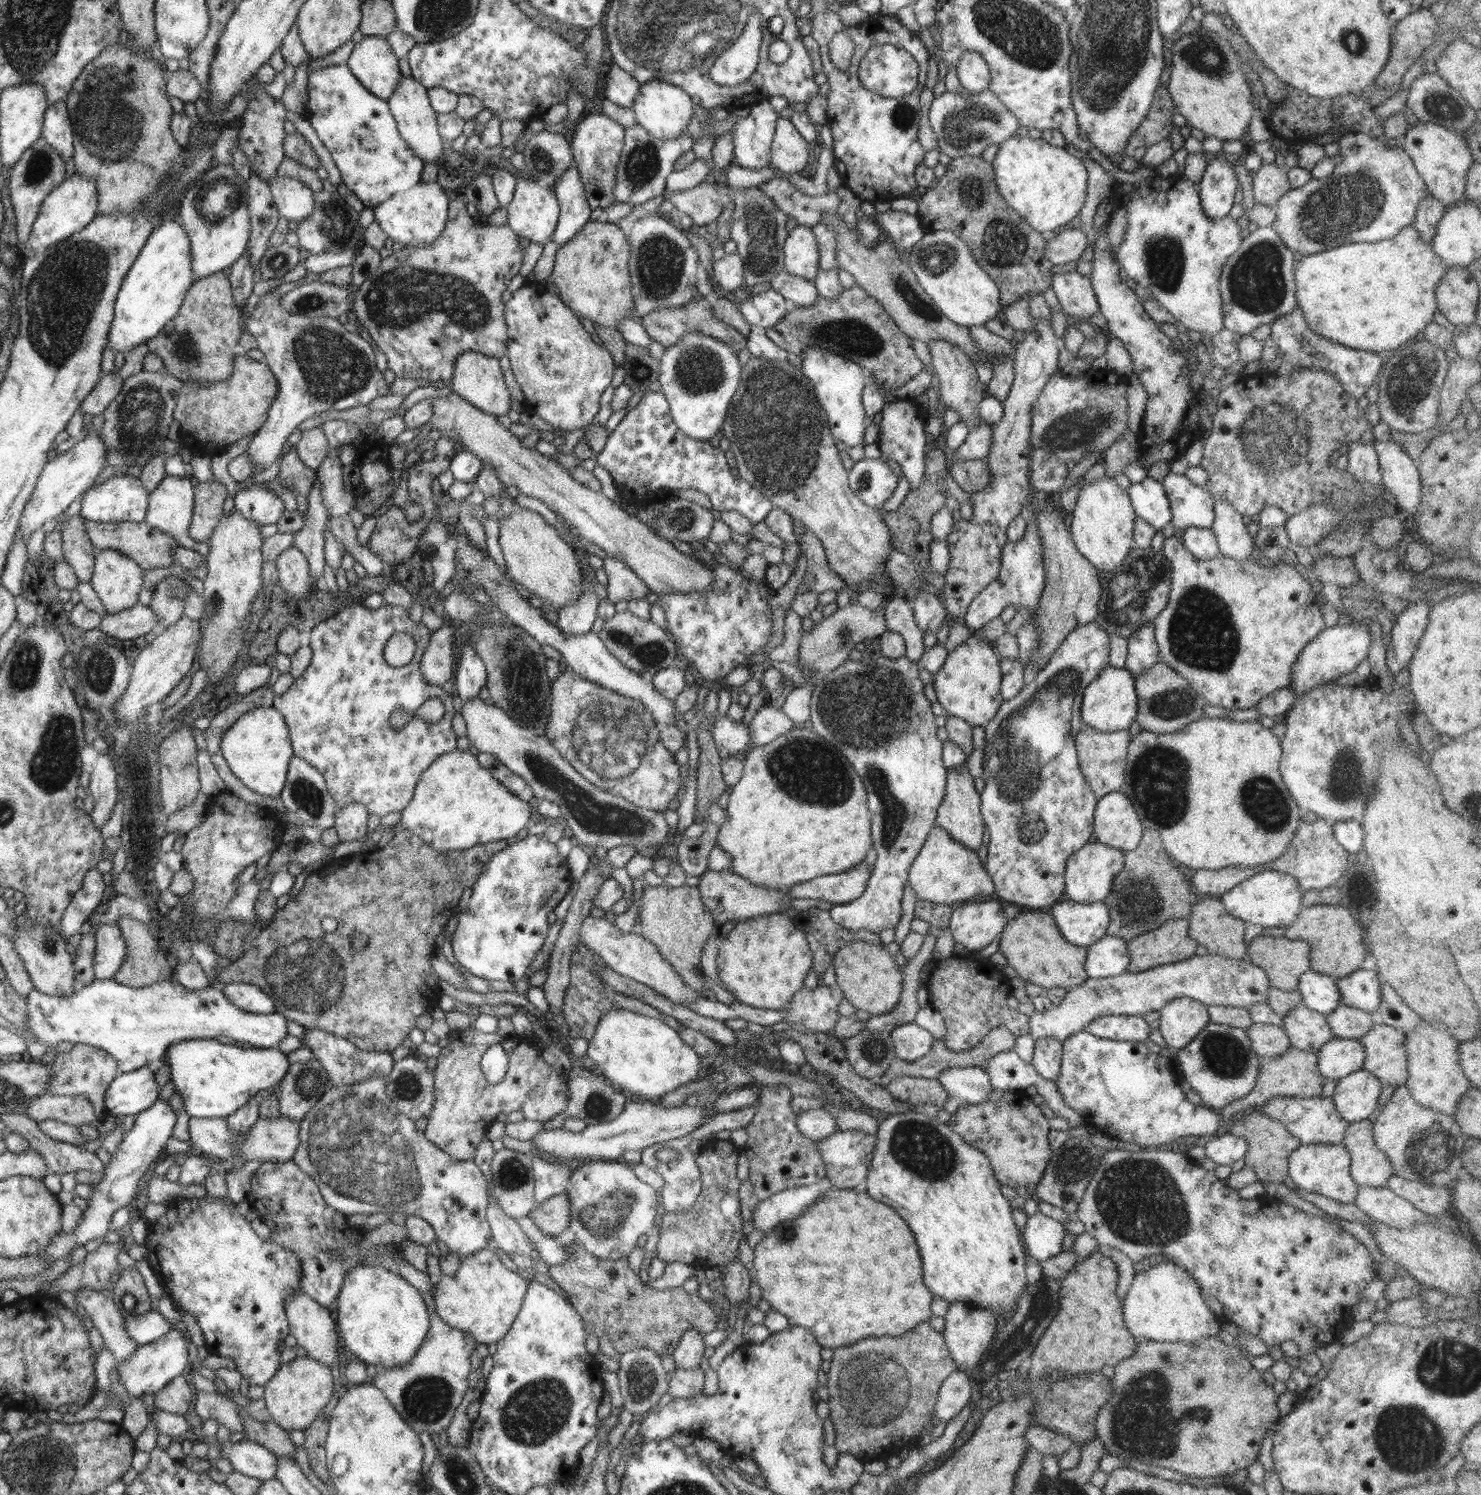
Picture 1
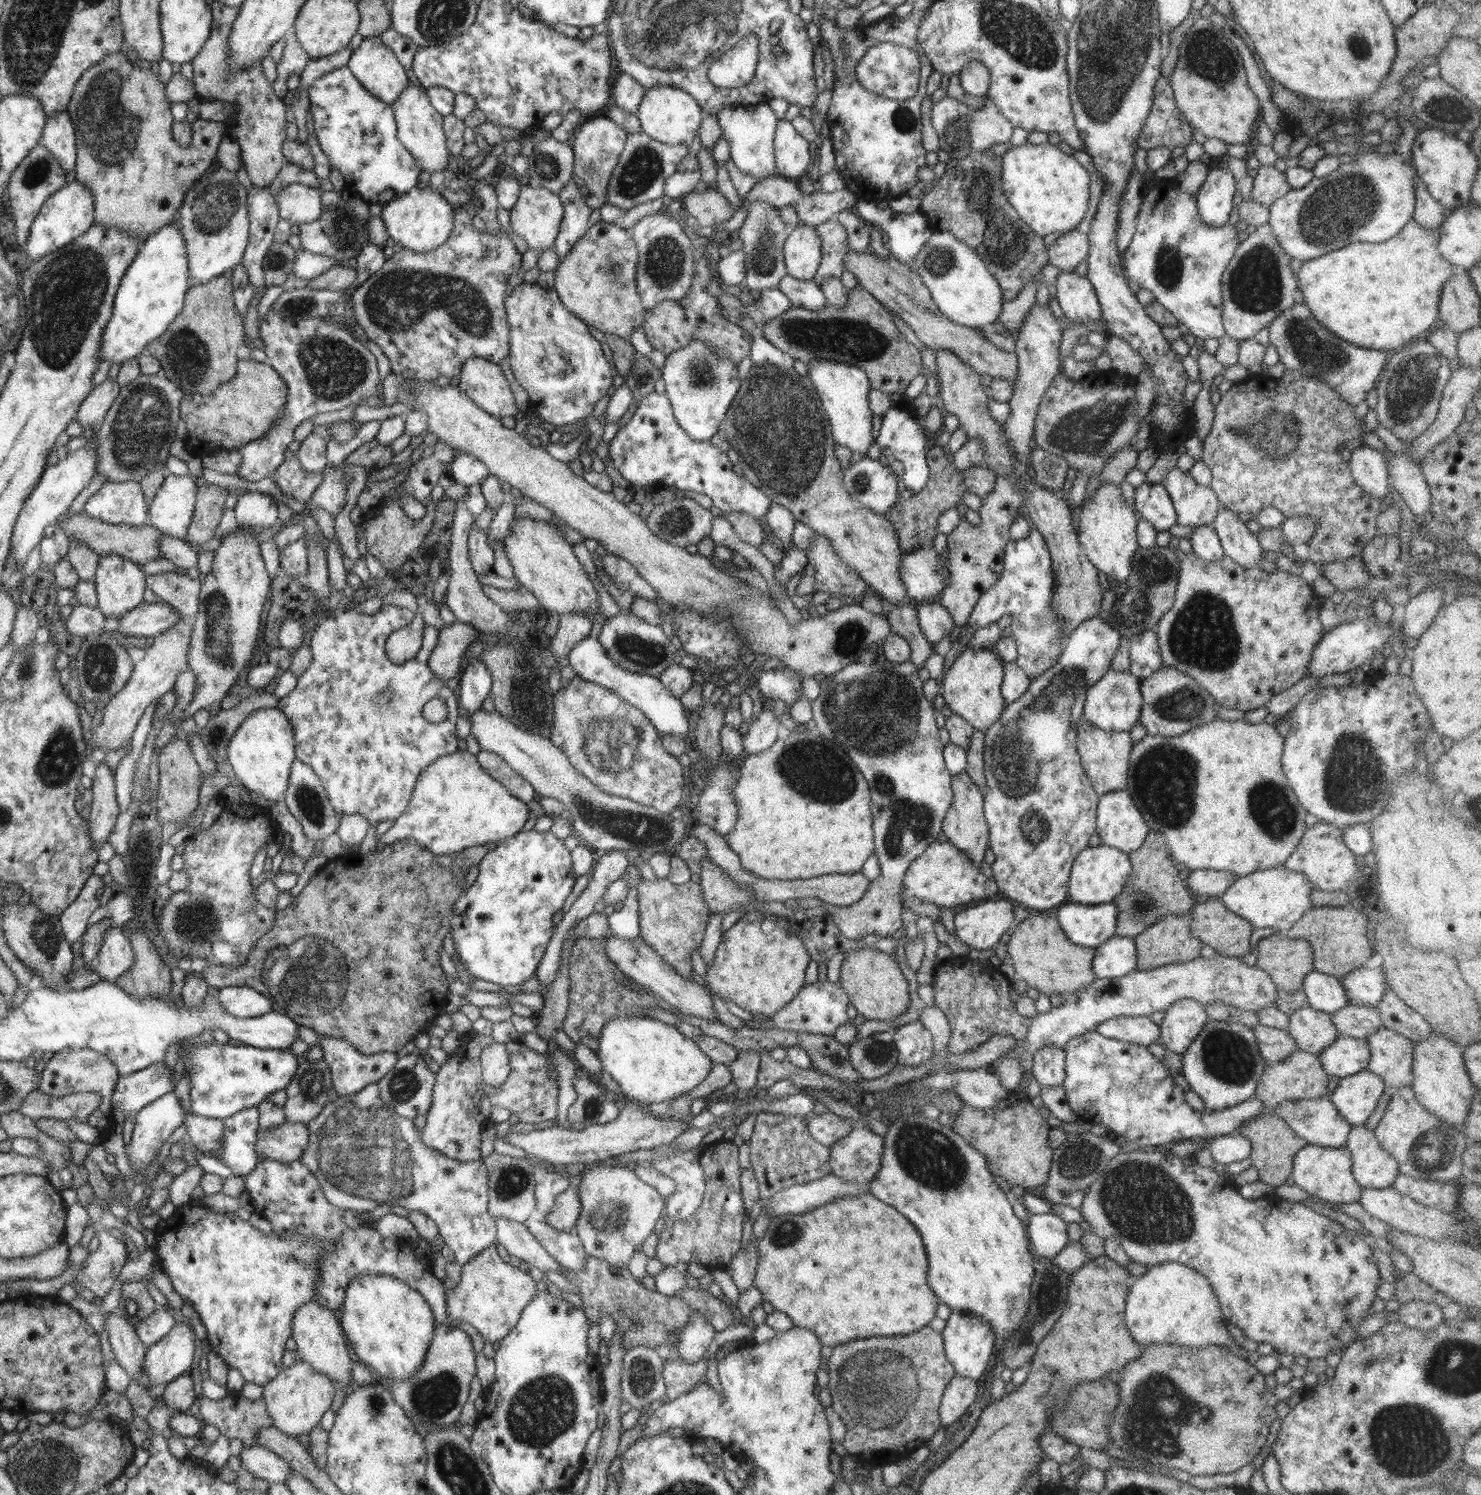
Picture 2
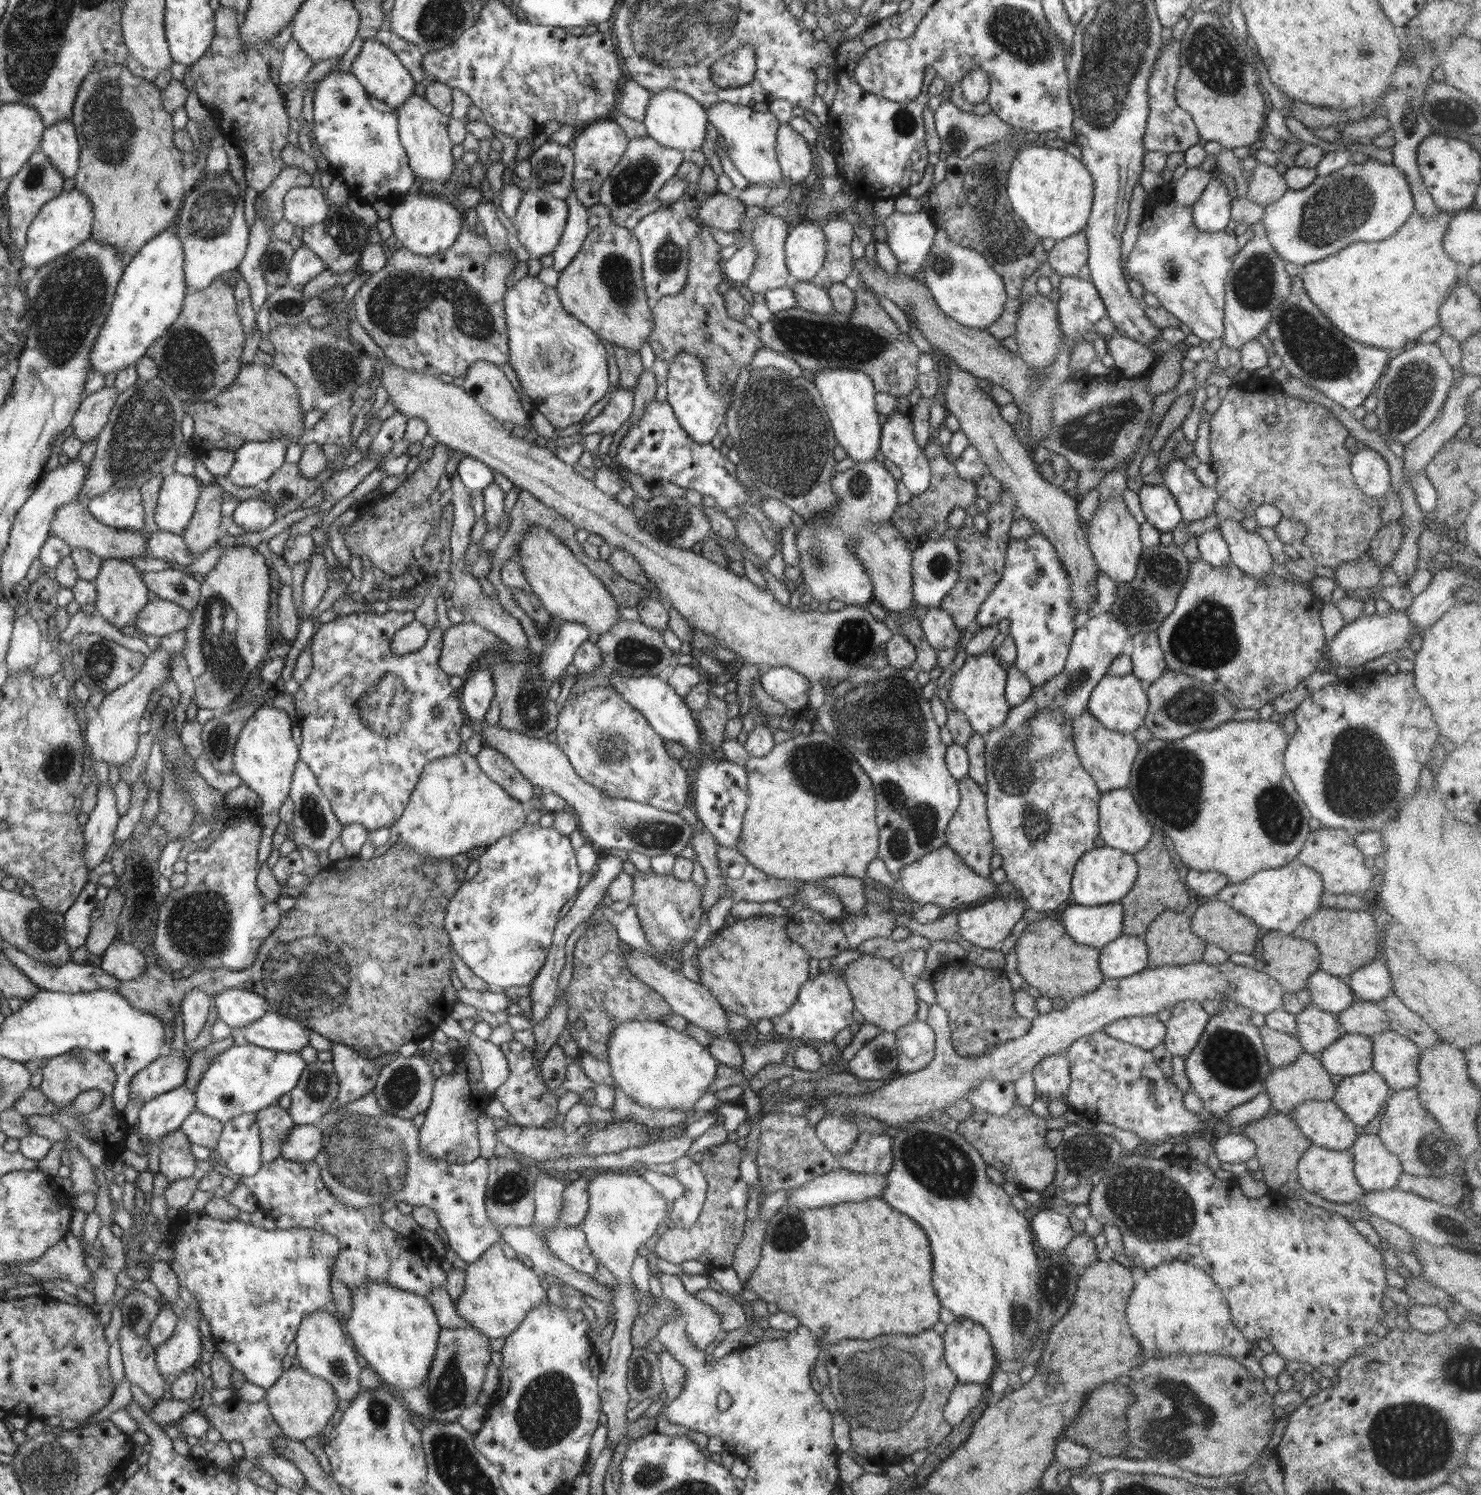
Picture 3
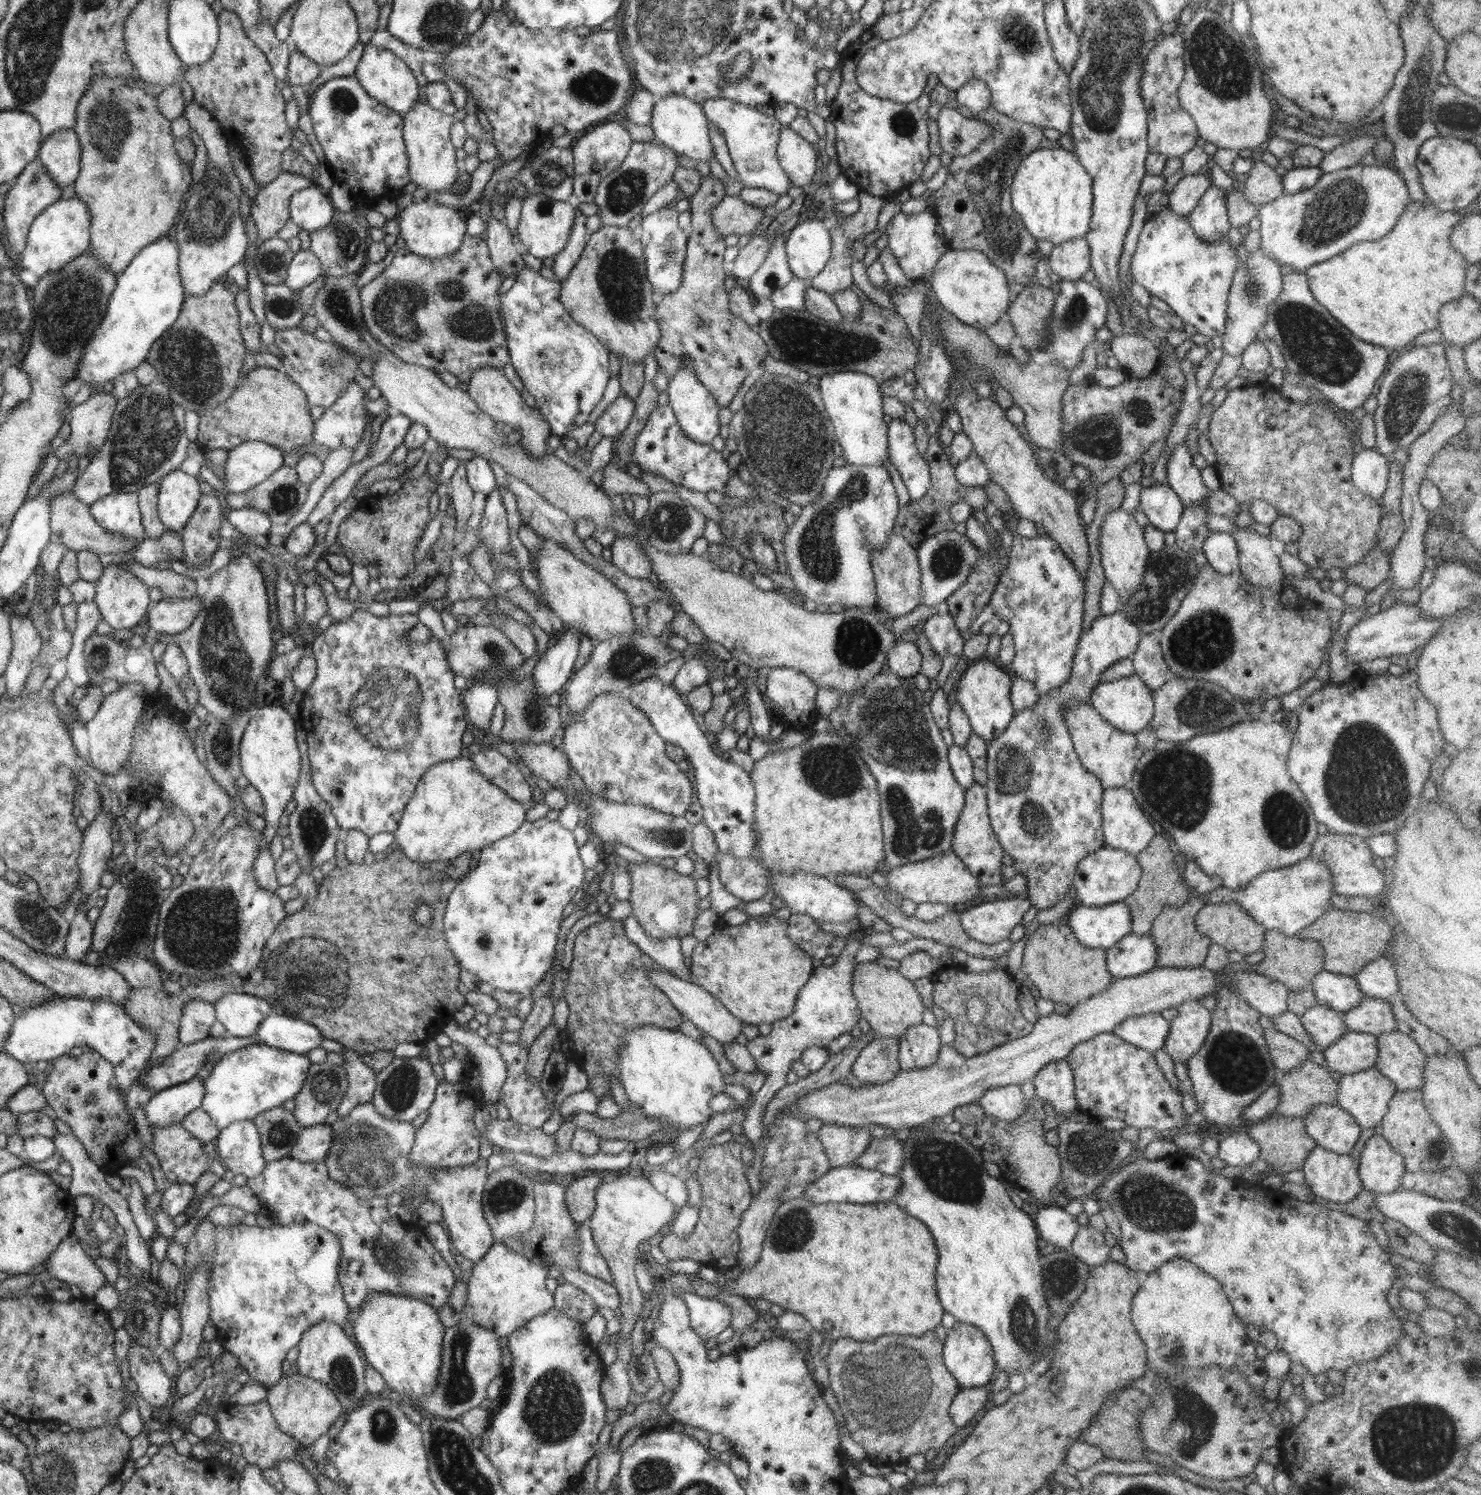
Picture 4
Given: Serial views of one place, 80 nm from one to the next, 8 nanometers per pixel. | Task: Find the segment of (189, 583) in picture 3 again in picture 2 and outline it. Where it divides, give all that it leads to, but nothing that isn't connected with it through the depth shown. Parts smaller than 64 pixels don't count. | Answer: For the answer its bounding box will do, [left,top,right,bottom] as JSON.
[145,571,201,620]

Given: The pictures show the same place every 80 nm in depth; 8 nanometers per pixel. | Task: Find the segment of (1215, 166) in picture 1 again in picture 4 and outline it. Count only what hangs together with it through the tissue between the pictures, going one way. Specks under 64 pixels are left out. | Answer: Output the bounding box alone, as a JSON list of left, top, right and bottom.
[1188,184,1231,243]

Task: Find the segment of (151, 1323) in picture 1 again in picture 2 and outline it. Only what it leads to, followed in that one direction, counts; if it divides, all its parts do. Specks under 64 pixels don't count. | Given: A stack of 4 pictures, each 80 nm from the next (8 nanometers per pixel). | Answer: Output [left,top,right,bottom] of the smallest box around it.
[134,1306,179,1347]

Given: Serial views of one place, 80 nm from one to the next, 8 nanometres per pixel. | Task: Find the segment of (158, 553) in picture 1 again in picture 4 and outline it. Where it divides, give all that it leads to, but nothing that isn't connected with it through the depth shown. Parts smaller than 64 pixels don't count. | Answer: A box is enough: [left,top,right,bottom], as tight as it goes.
[50,491,137,554]

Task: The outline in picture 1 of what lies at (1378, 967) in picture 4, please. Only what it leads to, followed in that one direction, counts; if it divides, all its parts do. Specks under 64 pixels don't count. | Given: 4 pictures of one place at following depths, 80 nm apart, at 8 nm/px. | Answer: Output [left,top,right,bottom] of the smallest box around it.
[1332,969,1381,1013]

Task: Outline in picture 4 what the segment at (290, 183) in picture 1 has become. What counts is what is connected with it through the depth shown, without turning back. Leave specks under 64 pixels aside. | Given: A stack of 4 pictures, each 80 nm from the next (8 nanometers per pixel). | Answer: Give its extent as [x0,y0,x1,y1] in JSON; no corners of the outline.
[289,185,336,232]

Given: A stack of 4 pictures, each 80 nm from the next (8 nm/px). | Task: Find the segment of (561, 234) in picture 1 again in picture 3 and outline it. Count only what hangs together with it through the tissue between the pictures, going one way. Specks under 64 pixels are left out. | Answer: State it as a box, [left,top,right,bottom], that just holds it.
[551,190,591,272]

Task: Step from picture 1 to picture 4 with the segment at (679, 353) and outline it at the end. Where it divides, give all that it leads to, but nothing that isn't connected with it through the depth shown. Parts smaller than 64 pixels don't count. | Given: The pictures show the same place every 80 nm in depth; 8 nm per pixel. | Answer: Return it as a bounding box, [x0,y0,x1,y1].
[668,365,721,444]

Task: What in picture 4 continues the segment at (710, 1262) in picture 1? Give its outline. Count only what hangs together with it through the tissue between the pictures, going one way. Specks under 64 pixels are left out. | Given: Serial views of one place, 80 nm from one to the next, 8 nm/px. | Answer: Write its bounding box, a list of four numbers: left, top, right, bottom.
[659,1140,752,1272]

